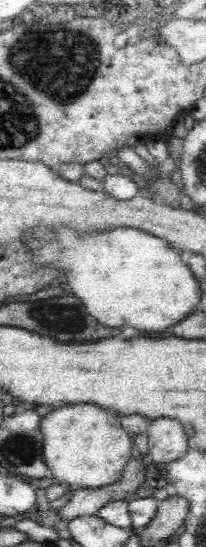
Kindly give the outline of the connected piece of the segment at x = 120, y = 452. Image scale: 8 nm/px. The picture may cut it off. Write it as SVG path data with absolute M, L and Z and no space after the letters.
M78 404L54 409L53 412L41 418L40 432L44 438L41 455L48 466L50 476L53 480L62 481L61 485L72 489L92 489L113 485L122 479L126 464L131 460L132 435L121 426L121 422L113 411L96 405Z

